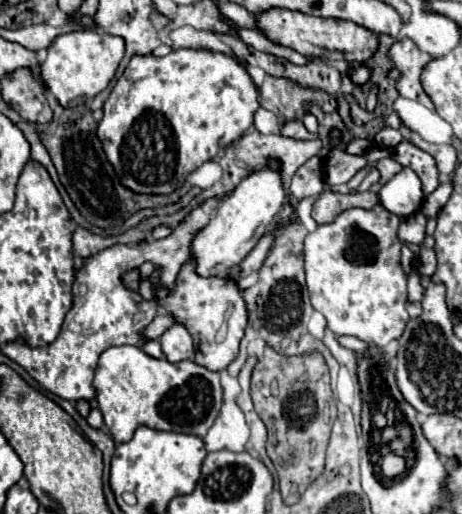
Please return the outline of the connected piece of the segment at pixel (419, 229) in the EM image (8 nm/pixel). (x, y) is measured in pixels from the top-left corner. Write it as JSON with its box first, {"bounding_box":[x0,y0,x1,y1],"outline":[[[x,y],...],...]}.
{"bounding_box":[399,213,427,245],"outline":[[[413,213],[411,217],[403,219],[401,225],[399,225],[399,239],[403,243],[417,243],[421,245],[423,243],[423,237],[425,237],[425,221],[427,217],[423,213]]]}

